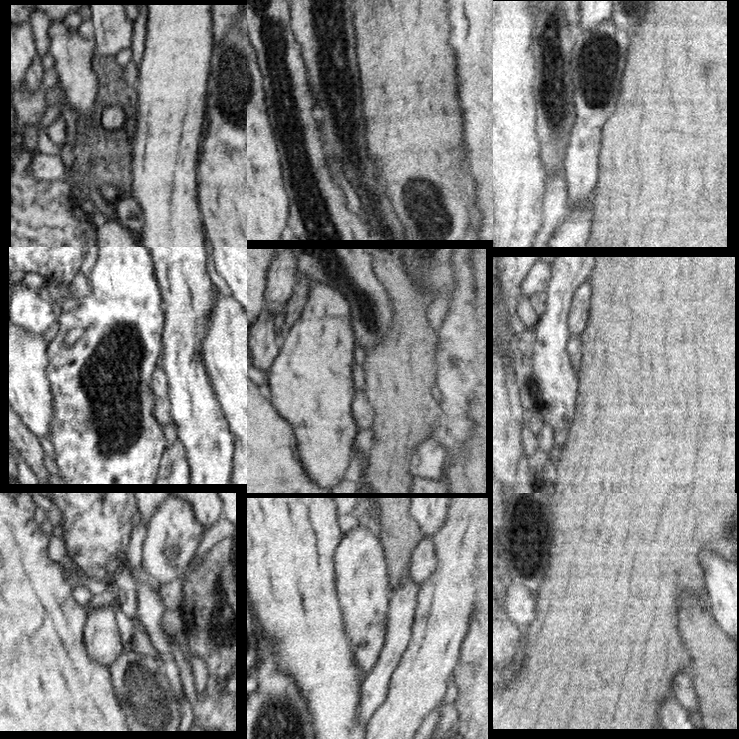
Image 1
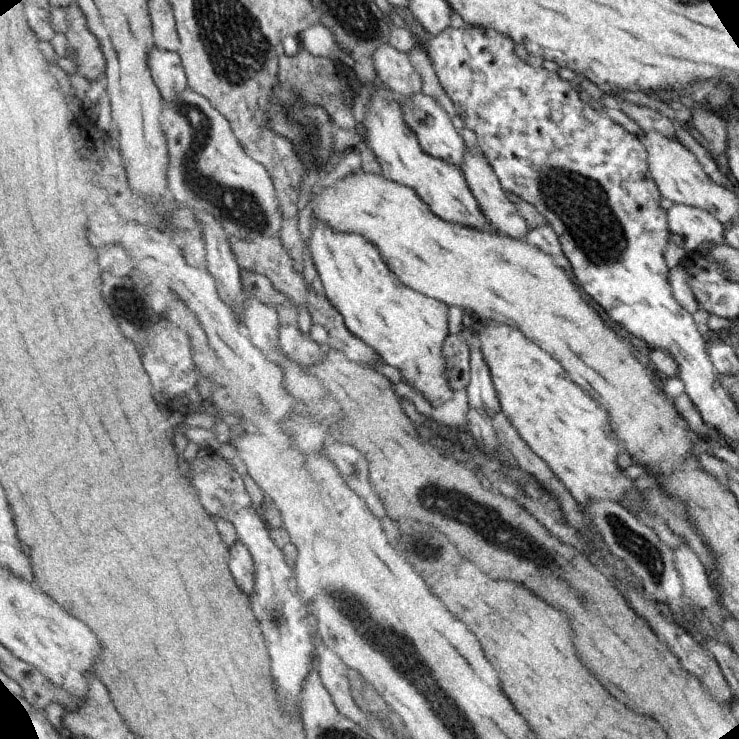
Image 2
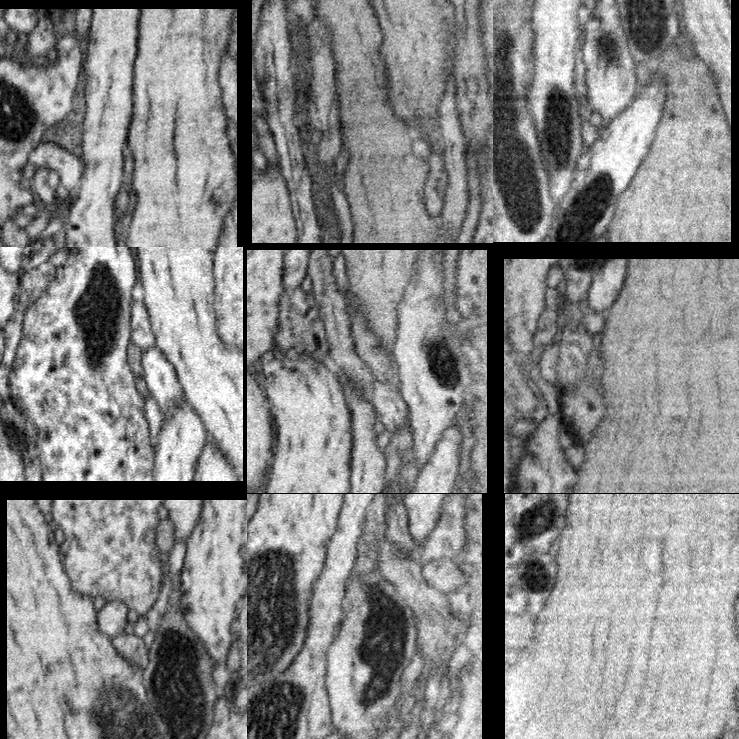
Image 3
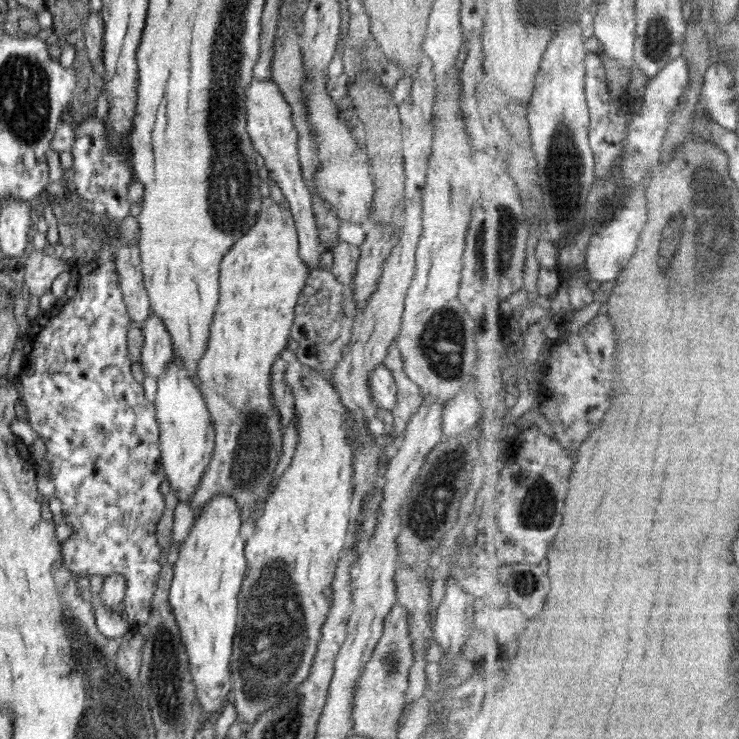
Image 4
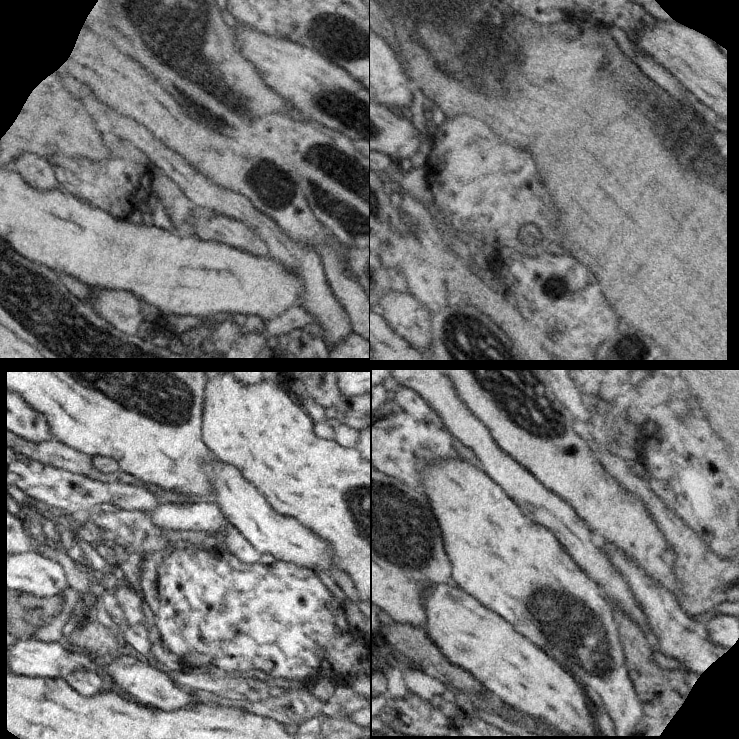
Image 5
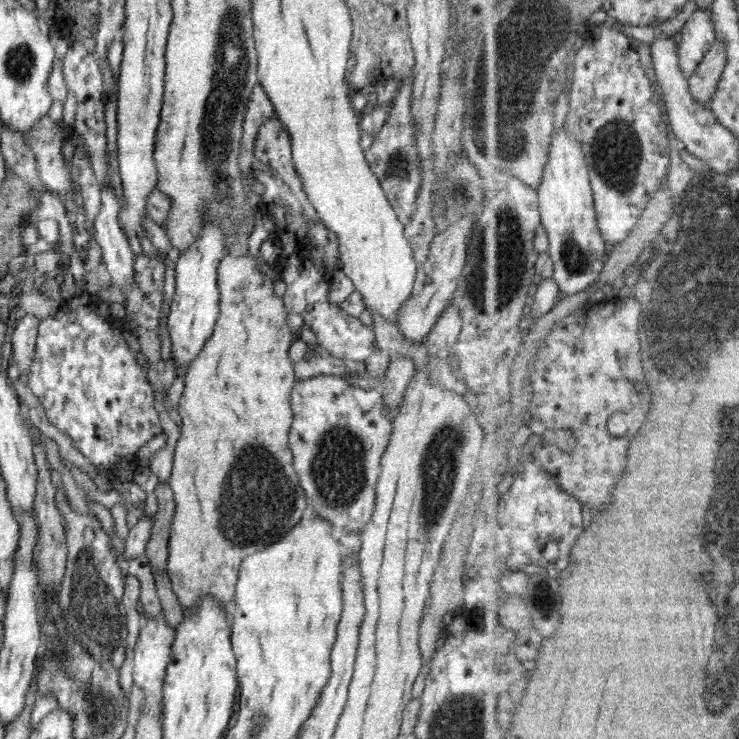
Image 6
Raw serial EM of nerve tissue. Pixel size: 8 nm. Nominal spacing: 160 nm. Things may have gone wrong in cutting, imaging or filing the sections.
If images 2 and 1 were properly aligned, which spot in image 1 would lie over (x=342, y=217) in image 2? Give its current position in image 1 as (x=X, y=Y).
(x=297, y=514)

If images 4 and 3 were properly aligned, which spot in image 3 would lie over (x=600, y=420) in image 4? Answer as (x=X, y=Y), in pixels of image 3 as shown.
(x=611, y=432)

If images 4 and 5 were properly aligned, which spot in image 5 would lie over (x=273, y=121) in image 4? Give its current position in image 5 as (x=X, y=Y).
(x=109, y=297)

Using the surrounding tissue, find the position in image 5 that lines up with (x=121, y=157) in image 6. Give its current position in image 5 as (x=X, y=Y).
(x=61, y=458)

